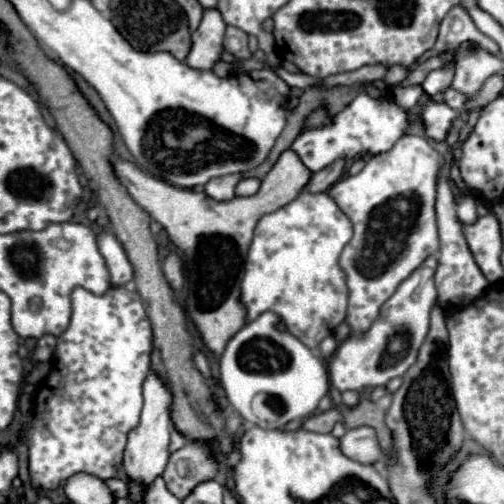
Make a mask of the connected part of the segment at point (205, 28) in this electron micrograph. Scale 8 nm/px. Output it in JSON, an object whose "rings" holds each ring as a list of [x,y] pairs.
{"rings":[[[205,8],[199,28],[191,34],[193,48],[187,56],[187,64],[201,70],[211,70],[213,64],[219,60],[223,50],[223,34],[225,22],[217,8]]]}

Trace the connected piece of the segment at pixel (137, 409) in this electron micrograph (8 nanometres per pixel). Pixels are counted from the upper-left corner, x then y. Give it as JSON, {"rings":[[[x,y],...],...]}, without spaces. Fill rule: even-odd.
{"rings":[[[85,288],[71,292],[73,314],[67,330],[57,338],[55,366],[35,396],[33,420],[25,426],[29,448],[29,476],[37,490],[55,490],[73,474],[85,472],[101,480],[117,478],[123,468],[127,434],[139,424],[143,408],[143,382],[151,374],[153,330],[141,302],[133,300],[131,288],[109,288],[97,296]]]}

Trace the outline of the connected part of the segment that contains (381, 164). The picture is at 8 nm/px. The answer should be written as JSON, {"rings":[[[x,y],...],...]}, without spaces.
{"rings":[[[401,136],[389,152],[373,156],[359,174],[345,176],[329,188],[327,194],[353,224],[353,238],[339,258],[349,288],[345,322],[351,334],[365,334],[401,280],[439,250],[435,186],[441,166],[443,156],[425,138]]]}

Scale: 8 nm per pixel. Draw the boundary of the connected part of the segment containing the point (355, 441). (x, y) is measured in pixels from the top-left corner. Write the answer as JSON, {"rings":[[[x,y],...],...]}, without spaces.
{"rings":[[[359,426],[353,430],[347,430],[341,438],[341,452],[361,464],[375,464],[383,458],[377,434],[369,426]]]}

